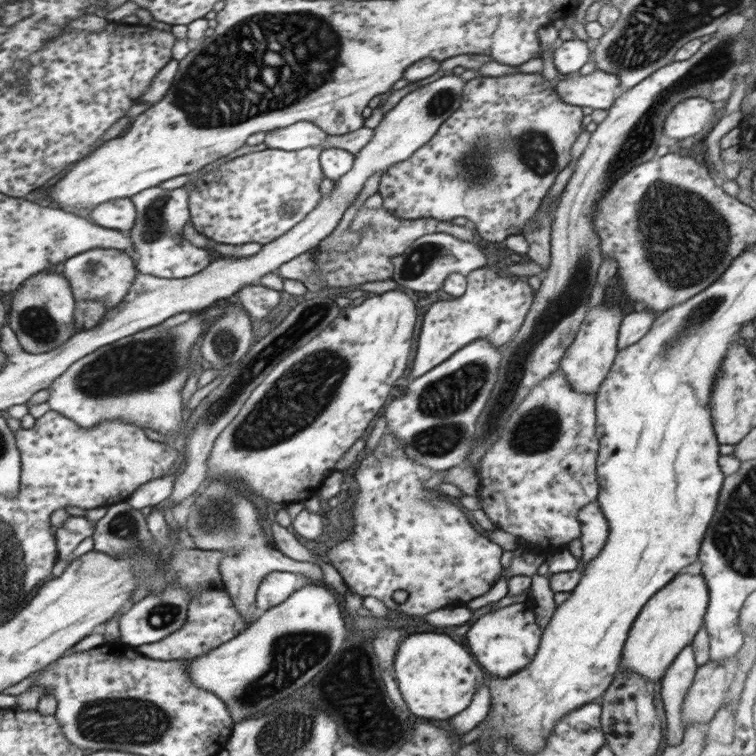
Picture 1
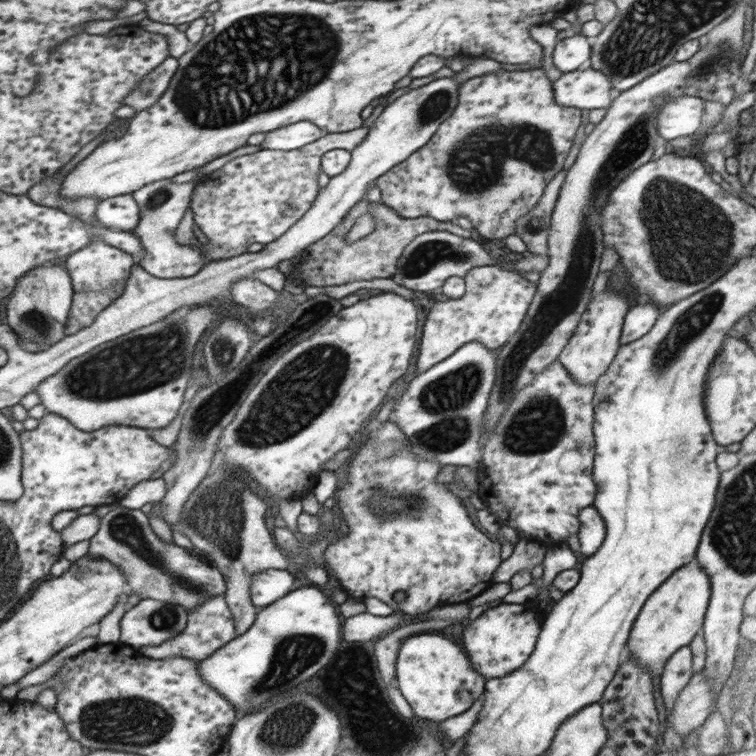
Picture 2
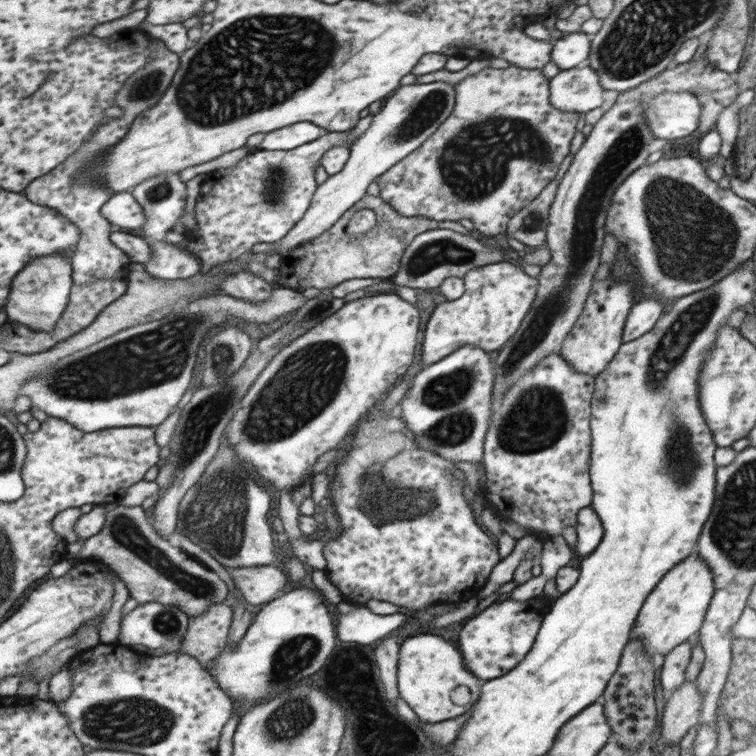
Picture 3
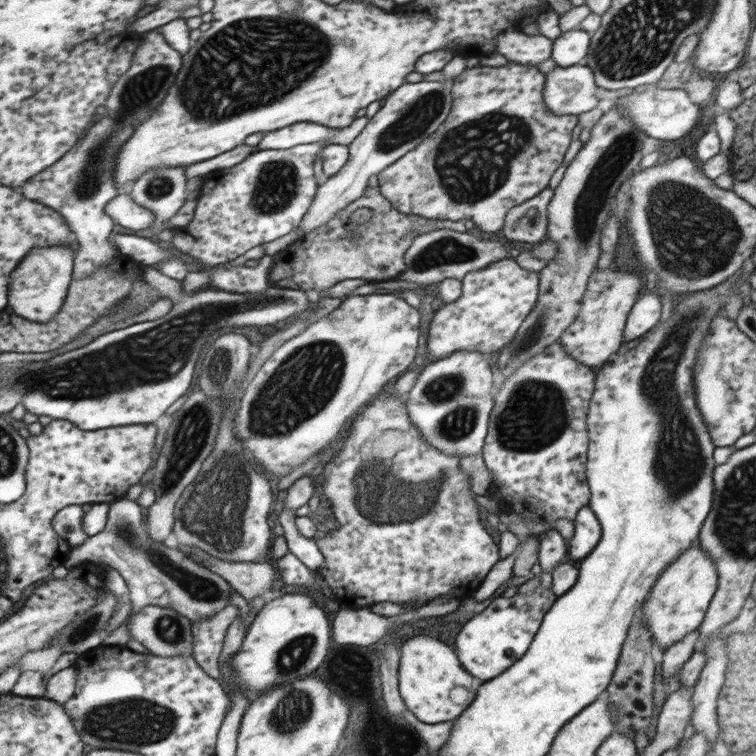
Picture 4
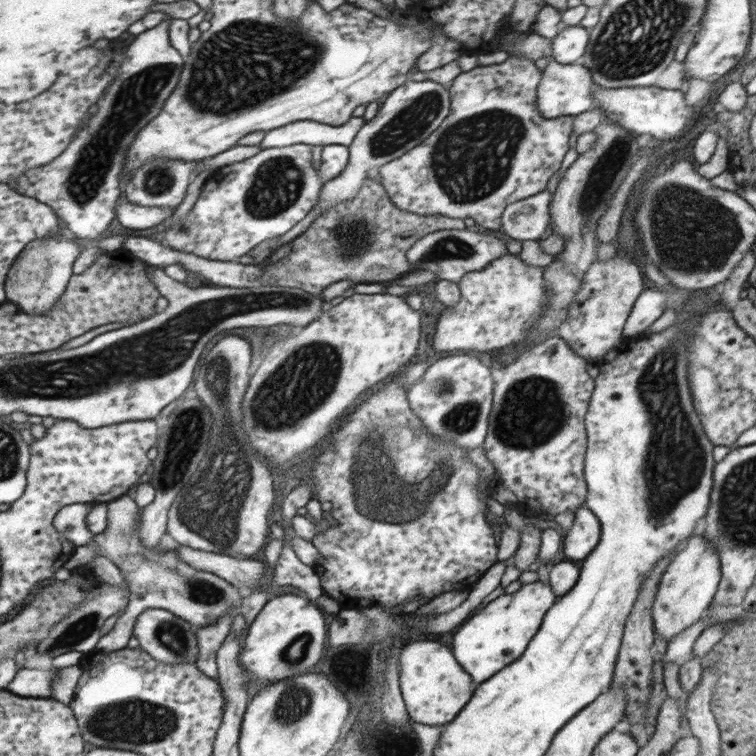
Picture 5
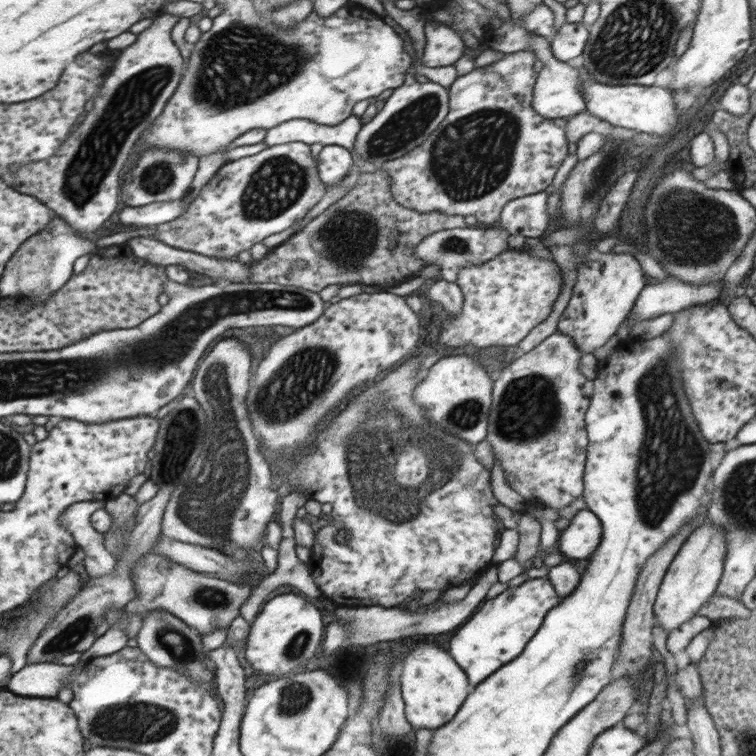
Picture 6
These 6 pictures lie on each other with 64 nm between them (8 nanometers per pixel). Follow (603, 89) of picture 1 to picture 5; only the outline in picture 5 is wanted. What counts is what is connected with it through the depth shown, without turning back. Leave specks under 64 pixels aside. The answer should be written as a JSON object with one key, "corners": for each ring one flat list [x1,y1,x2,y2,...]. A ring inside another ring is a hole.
{"corners":[[547,52,548,65,541,72,540,84,538,85,538,97,536,104,544,118,558,119,563,116,575,117,577,114,594,108,594,96,591,93,591,86,594,83,590,72,585,66,570,63,560,64]]}

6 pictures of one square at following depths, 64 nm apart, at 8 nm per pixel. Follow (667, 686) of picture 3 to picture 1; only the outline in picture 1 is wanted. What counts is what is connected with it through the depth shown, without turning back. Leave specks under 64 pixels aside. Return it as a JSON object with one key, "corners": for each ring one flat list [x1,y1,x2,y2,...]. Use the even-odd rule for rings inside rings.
{"corners":[[690,644,676,655,661,678,661,697,668,724,666,736,668,747,678,746,683,740,685,729,682,728,682,703,684,703,686,692,694,682,698,668,694,648]]}

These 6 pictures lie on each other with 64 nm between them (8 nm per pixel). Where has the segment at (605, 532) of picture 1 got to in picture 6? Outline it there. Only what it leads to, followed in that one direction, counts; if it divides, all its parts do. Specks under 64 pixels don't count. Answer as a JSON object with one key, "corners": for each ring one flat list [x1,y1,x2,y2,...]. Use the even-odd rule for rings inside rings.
{"corners":[[588,508,579,510,559,535,558,552,566,559,585,563,602,540,602,521]]}

